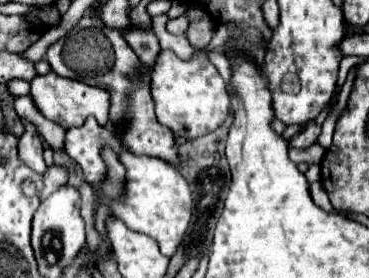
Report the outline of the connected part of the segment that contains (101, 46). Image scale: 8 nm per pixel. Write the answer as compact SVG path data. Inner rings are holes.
M84 18L76 28L72 28L64 38L60 38L56 44L52 44L46 52L46 60L50 62L52 70L64 78L72 78L90 86L98 86L110 94L110 120L116 120L122 124L122 118L126 122L122 126L122 140L134 152L136 156L154 156L170 162L172 166L178 166L178 150L176 150L176 136L170 132L170 128L162 126L154 116L154 100L150 96L150 70L138 60L134 50L124 40L122 32L106 28L102 22L94 18ZM144 66L144 72L138 72L138 68ZM126 74L138 74L142 80L140 84L134 84L126 78Z

